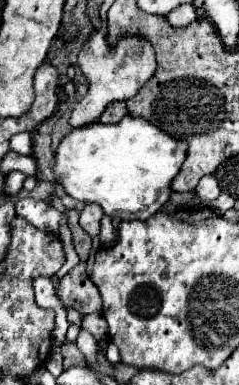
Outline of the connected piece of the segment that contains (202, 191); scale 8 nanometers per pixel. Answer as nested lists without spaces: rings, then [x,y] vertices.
[[[206,175],[200,179],[198,187],[196,187],[196,193],[200,197],[200,201],[204,205],[210,205],[218,195],[220,195],[220,187],[218,187],[218,181],[214,175]]]

